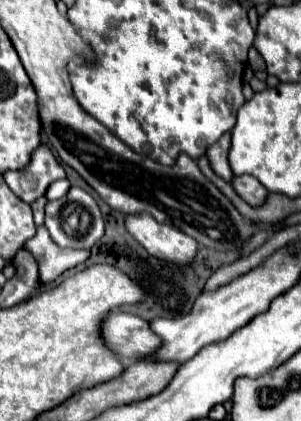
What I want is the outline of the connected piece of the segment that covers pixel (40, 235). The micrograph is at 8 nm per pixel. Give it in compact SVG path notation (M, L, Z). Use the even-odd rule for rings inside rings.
M44 227L36 229L36 235L24 243L24 249L36 259L40 267L40 283L52 283L56 277L68 269L84 263L90 257L90 251L84 249L60 249L48 235Z

